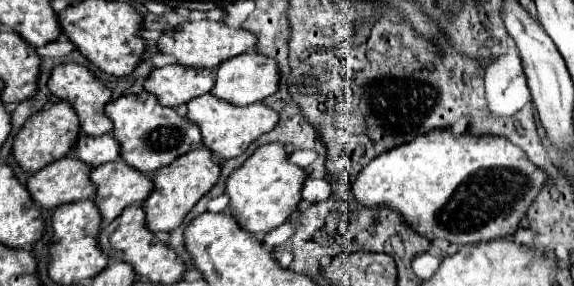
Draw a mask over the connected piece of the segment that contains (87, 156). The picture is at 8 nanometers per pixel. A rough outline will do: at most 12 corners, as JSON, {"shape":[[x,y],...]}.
{"shape":[[111,133],[79,137],[75,157],[91,167],[117,161]]}

